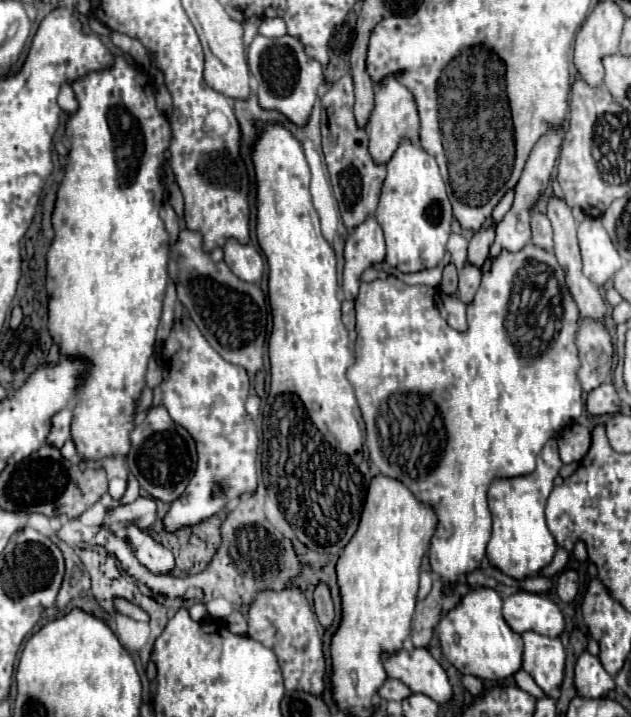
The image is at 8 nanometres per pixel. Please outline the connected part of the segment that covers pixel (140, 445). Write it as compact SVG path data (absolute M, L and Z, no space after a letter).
M153 406L145 422L131 432L131 442L133 444L127 454L127 466L131 474L139 480L141 488L145 488L153 498L161 502L169 504L177 500L189 484L197 464L195 442L189 436L189 432L175 424L163 406Z

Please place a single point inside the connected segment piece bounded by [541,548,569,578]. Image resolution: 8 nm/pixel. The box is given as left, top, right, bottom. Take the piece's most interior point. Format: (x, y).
(561, 558)

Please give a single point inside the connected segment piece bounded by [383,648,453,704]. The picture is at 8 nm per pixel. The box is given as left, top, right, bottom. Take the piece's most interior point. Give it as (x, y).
(418, 669)

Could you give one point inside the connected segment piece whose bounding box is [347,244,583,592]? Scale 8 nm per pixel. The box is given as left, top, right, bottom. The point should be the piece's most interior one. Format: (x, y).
(507, 384)

